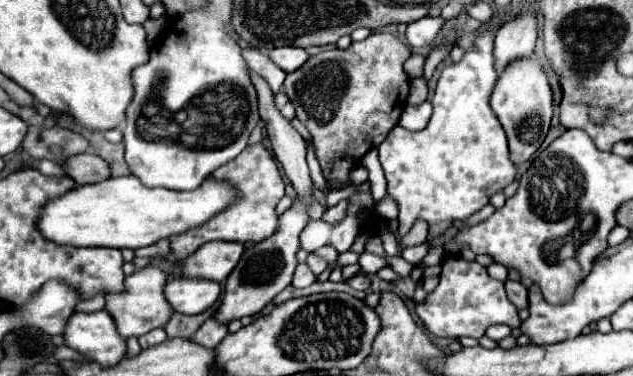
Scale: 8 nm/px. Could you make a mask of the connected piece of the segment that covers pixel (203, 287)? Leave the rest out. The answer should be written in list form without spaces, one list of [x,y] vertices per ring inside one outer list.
[[[171,279],[165,287],[167,301],[175,311],[185,315],[197,315],[207,311],[219,299],[221,287],[215,281],[203,279]]]

